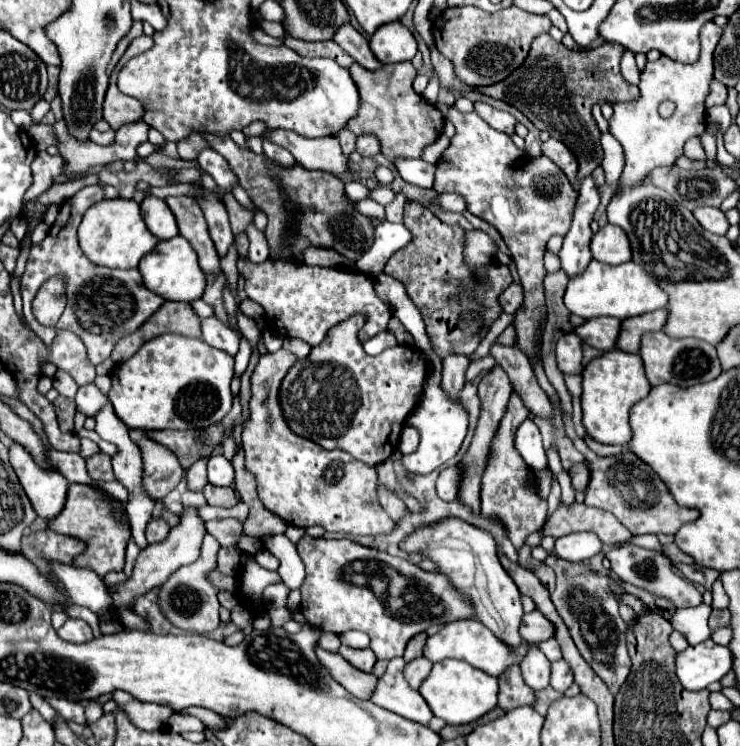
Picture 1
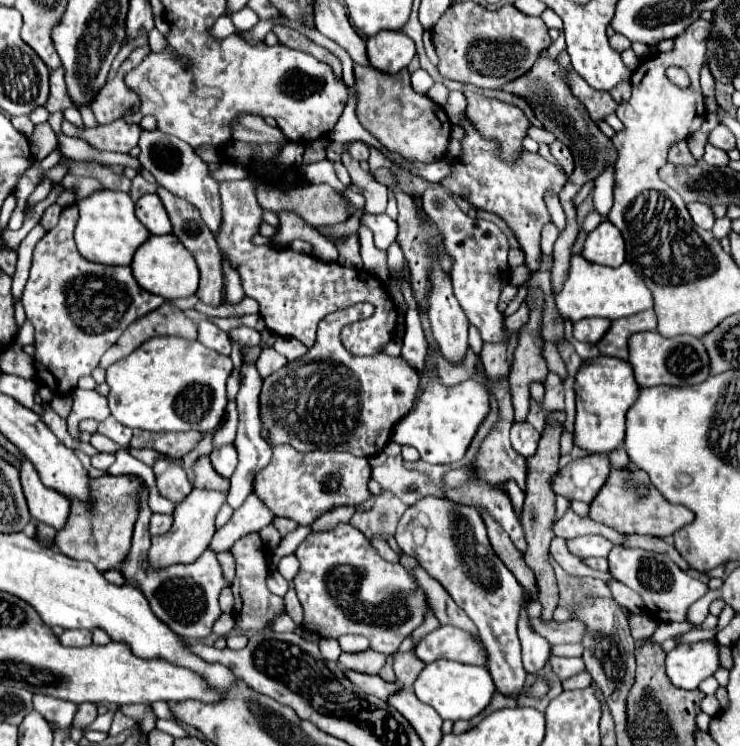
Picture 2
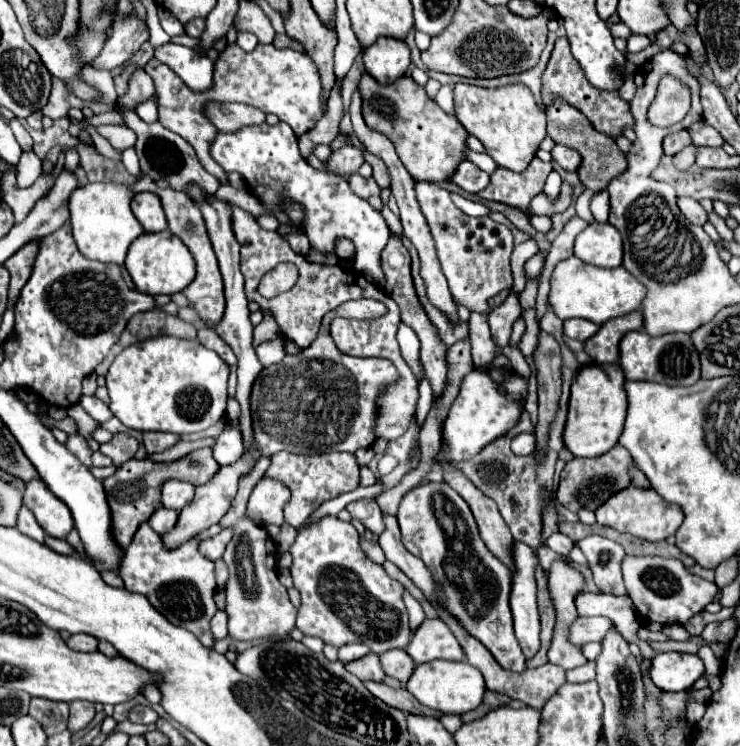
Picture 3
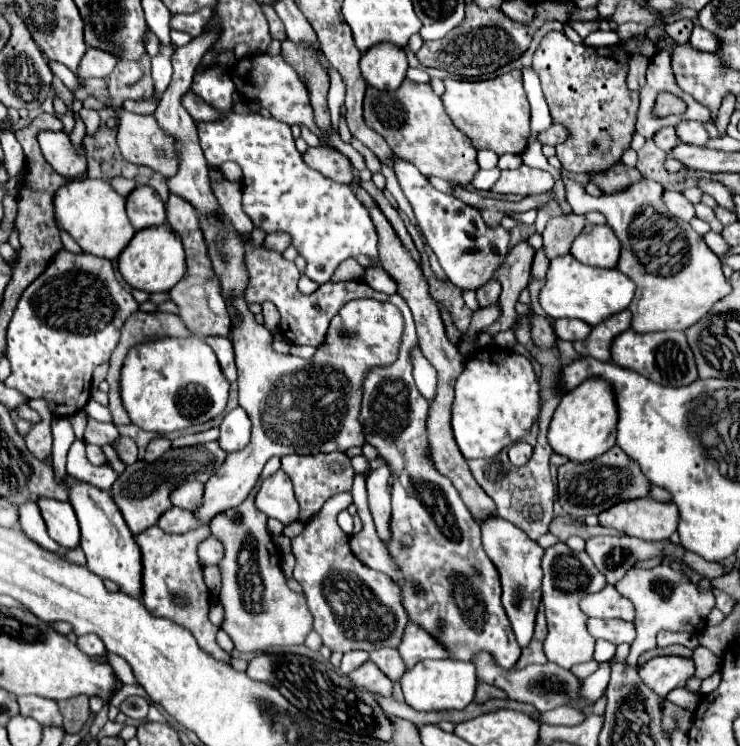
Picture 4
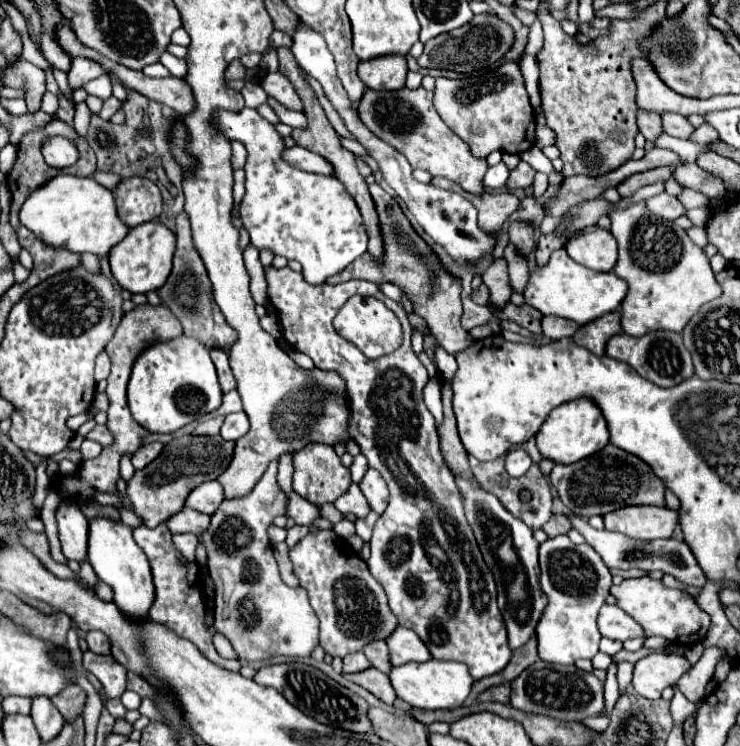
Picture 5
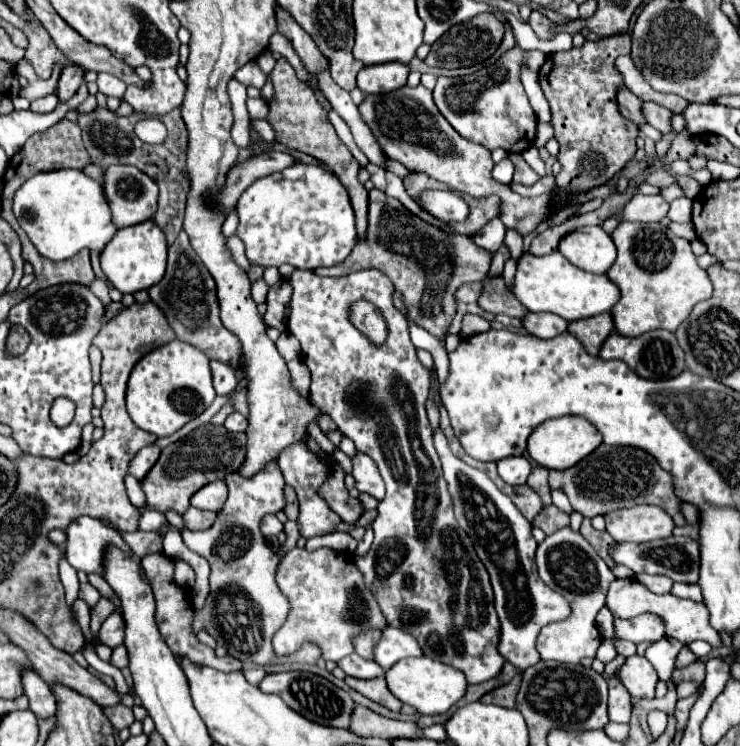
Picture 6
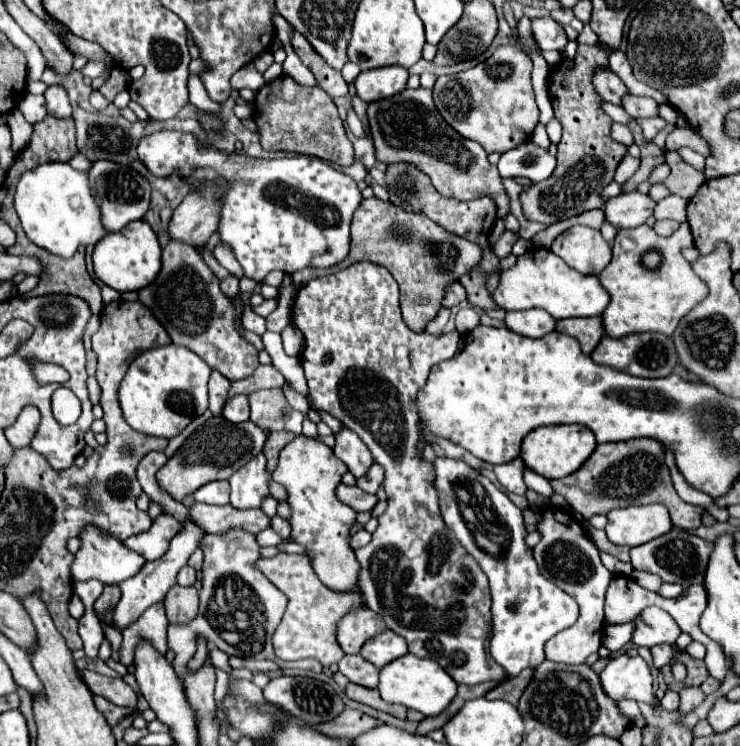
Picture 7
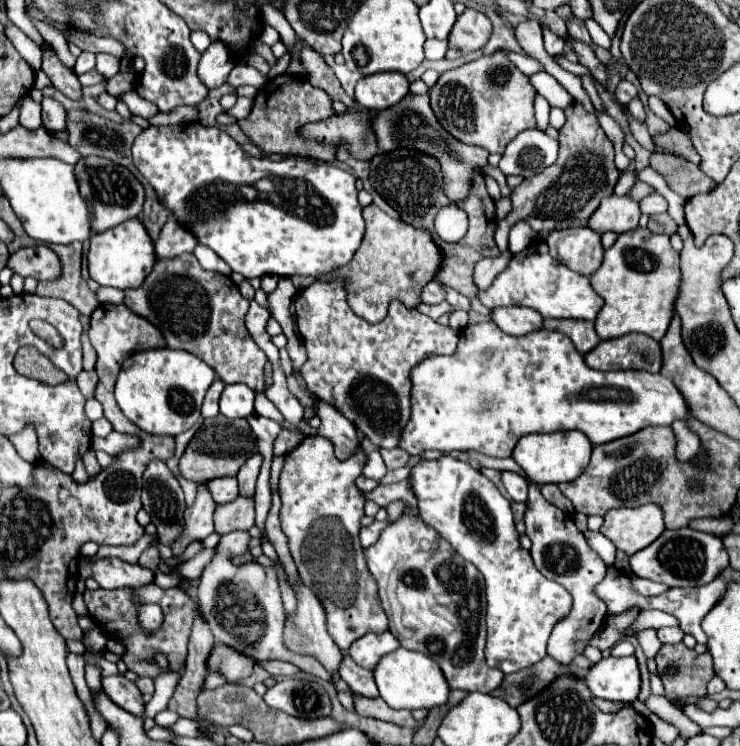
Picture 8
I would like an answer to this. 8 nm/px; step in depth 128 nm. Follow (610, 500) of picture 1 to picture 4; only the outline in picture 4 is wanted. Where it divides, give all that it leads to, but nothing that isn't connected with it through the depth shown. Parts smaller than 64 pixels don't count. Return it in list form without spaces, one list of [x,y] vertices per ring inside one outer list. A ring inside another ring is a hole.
[[[654,498],[628,500],[608,508],[600,514],[600,524],[610,526],[628,536],[642,540],[668,540],[678,526],[678,508],[676,504],[656,502]]]

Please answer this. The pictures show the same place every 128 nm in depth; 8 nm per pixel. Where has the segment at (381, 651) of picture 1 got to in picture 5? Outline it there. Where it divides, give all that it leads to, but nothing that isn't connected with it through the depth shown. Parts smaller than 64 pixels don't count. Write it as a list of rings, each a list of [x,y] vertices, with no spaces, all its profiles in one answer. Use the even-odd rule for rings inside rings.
[[[352,484],[350,490],[336,500],[336,508],[344,514],[356,514],[356,518],[366,518],[370,512],[370,504],[356,484]],[[320,530],[302,538],[290,548],[290,560],[294,564],[294,576],[308,592],[310,606],[320,620],[320,646],[332,658],[358,652],[372,640],[386,640],[398,626],[388,608],[384,588],[372,578],[366,562],[352,546],[332,530]]]

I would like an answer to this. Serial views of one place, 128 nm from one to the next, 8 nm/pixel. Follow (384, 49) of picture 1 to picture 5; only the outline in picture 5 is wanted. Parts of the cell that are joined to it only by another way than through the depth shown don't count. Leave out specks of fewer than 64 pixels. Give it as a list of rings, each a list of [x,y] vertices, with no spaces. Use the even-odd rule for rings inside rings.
[[[380,56],[380,60],[366,60],[358,66],[358,78],[370,90],[400,90],[406,82],[404,56]]]

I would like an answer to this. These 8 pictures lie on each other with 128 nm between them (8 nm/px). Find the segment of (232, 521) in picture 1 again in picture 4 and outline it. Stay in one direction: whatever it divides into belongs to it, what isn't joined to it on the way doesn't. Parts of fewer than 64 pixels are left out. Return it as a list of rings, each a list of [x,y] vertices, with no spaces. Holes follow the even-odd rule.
[[[278,470],[268,480],[264,480],[256,496],[256,506],[270,518],[280,520],[282,524],[290,524],[298,520],[300,506],[294,498],[290,476]],[[212,536],[206,538],[206,540],[202,540],[200,546],[198,546],[198,558],[200,558],[202,566],[214,566],[214,564],[218,564],[220,558],[222,558],[222,554],[224,554],[224,548],[222,548],[220,540],[216,540]]]

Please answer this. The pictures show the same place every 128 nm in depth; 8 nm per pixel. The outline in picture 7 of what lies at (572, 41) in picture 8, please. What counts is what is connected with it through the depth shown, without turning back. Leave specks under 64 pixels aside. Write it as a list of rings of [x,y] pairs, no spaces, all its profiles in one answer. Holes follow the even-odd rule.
[[[600,66],[594,70],[594,88],[600,94],[602,100],[608,100],[612,104],[620,104],[620,98],[624,96],[624,92],[628,92],[624,88],[624,82],[620,80],[618,74],[614,74],[608,66]]]

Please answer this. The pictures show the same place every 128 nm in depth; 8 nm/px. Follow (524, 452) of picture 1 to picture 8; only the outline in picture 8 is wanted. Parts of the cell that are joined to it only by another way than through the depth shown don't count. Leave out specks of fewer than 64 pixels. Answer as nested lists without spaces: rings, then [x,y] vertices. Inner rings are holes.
[[[502,472],[502,482],[506,492],[514,502],[526,502],[528,498],[528,480],[516,472]]]

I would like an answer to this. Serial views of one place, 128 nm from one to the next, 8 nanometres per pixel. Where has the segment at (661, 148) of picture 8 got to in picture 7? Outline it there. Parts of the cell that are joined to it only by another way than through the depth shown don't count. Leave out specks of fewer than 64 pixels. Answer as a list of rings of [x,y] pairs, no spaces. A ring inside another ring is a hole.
[[[676,126],[666,138],[666,150],[676,150],[676,148],[682,148],[682,146],[688,146],[694,152],[708,156],[708,146],[690,128],[678,128]]]

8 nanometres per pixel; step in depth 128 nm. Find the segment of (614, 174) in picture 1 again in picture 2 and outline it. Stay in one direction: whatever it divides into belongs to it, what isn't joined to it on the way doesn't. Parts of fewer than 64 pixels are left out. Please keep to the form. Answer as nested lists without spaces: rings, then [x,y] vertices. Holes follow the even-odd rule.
[[[606,168],[606,172],[600,178],[596,178],[596,182],[594,182],[594,192],[592,192],[594,210],[602,218],[606,218],[612,208],[612,188],[614,188],[614,174],[612,172],[614,172],[612,168]]]

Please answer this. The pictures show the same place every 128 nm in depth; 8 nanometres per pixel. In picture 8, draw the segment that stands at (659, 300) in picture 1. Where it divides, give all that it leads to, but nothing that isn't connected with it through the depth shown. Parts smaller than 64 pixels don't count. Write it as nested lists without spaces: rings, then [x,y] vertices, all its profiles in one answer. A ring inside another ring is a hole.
[[[544,240],[538,244],[526,246],[522,252],[514,254],[510,264],[494,278],[492,286],[484,292],[478,292],[478,298],[488,308],[498,306],[528,306],[540,312],[544,318],[576,318],[576,320],[594,320],[602,308],[602,298],[590,288],[590,280],[570,268],[558,264],[550,254]]]

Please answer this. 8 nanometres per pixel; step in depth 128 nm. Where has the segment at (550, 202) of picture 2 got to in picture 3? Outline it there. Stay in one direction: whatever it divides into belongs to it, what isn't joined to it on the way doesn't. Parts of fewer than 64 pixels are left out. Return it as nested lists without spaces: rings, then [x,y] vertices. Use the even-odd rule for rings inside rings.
[[[552,171],[546,179],[546,183],[544,185],[542,192],[548,194],[548,197],[551,200],[554,200],[554,198],[557,198],[560,193],[561,184],[561,177],[558,175],[556,171]]]

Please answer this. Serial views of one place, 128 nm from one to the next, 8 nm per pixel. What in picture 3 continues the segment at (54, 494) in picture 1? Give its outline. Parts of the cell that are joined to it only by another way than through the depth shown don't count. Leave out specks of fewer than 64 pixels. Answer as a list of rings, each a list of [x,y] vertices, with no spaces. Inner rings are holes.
[[[32,480],[26,486],[24,504],[34,512],[38,524],[44,528],[48,536],[66,538],[72,532],[74,520],[68,506],[60,498],[52,496],[52,492],[44,486],[44,482]]]

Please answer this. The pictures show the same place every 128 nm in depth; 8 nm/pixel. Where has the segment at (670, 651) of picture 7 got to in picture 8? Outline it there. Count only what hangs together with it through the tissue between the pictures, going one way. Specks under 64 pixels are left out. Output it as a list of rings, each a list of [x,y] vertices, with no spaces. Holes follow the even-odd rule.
[[[654,628],[640,630],[640,632],[636,634],[636,638],[638,638],[638,642],[640,642],[640,646],[642,646],[642,650],[644,650],[644,654],[646,654],[648,658],[654,658],[656,652],[658,652],[658,648],[662,646],[660,640],[658,640],[658,636],[656,636],[656,630],[654,630]]]

